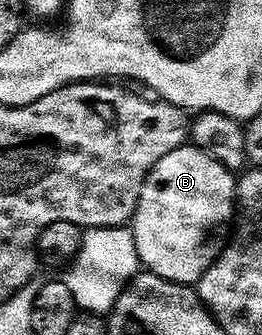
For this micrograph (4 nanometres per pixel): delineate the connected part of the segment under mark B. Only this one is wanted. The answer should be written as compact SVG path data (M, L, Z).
M185 144L178 148L174 148L174 152L166 152L166 156L162 156L162 160L158 160L158 164L154 164L154 168L146 176L146 180L142 184L140 199L136 205L136 215L132 217L130 223L130 229L134 236L134 244L136 245L136 254L140 257L141 263L143 263L151 273L162 276L171 282L182 282L185 284L199 283L201 276L206 272L206 268L216 259L218 253L216 233L227 224L228 218L230 222L230 219L233 217L236 183L237 179L234 177L233 171L227 170L222 164L218 164L218 160L214 160L209 154L207 154L207 152L205 152L205 150L200 150L196 146Z

